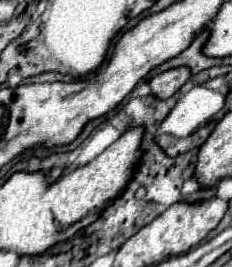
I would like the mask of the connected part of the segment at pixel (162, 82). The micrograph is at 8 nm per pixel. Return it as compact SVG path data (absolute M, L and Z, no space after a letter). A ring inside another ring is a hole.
M178 66L178 68L166 70L166 72L158 74L158 76L154 76L150 80L154 96L158 96L158 98L170 98L170 96L174 96L184 86L184 82L190 78L190 74L192 72L190 72L188 66Z

